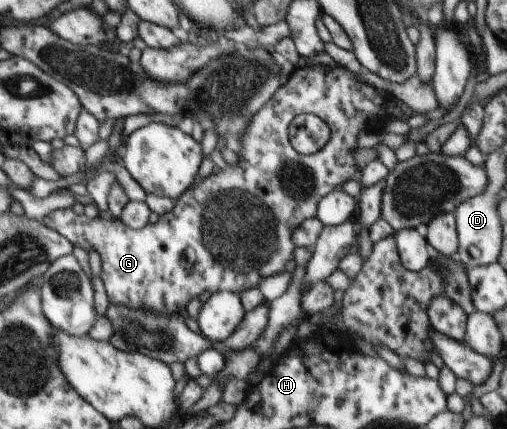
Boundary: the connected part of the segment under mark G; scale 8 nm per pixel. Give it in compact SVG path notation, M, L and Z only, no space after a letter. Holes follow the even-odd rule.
M324 64L305 65L304 67L295 68L289 77L288 81L281 85L272 94L272 97L250 118L248 125L239 137L240 150L238 161L235 165L229 166L227 169L218 171L218 173L211 173L209 176L201 179L199 182L192 184L176 201L174 208L165 214L160 215L155 224L146 224L142 229L133 230L131 227L124 225L120 219L112 218L107 221L99 216L90 218L86 214L78 215L72 208L56 210L47 215L43 220L40 220L44 225L50 229L56 230L60 235L63 235L74 247L82 247L84 251L89 252L91 249L98 251L103 271L101 279L105 285L105 290L110 303L124 306L130 310L144 310L145 312L153 313L153 316L167 316L170 318L175 314L179 314L182 307L187 305L198 298L198 295L208 291L208 293L216 292L238 292L250 288L258 288L260 282L270 276L275 276L283 271L286 263L290 263L294 259L294 249L297 245L293 242L292 232L304 220L317 217L317 207L319 201L331 191L336 188L342 188L346 181L357 179L359 164L354 160L352 152L358 147L359 136L366 131L377 131L377 126L382 125L383 120L394 119L391 116L388 108L386 107L386 99L388 93L376 90L372 85L365 82L360 82L356 74L342 66L328 67ZM300 114L316 114L320 119L323 119L329 126L331 136L326 142L326 145L320 151L313 154L299 154L294 147L292 147L289 138L289 125L291 121Z

